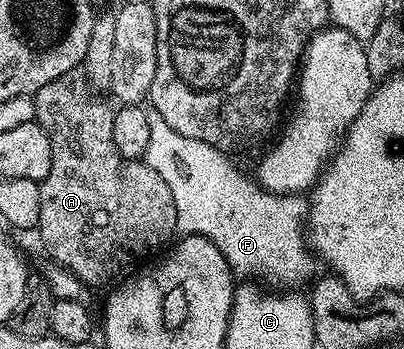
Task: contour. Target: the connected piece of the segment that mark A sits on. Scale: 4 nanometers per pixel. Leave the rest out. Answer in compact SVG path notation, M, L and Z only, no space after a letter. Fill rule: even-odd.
M80 68L72 69L67 75L59 75L59 79L51 79L51 83L39 87L39 91L32 94L35 120L43 127L43 131L47 131L47 139L51 139L51 167L43 180L39 182L41 186L39 191L39 219L35 226L35 233L41 236L41 245L49 252L49 257L53 260L52 264L76 275L81 280L81 284L86 287L109 284L109 286L112 286L118 279L132 274L138 266L148 262L158 252L156 249L160 245L166 244L165 246L168 246L174 240L173 233L178 232L175 198L171 196L171 187L167 187L167 183L163 183L160 175L152 167L145 164L144 160L125 161L123 155L119 155L119 150L115 148L115 135L111 135L114 110L109 109L108 103L101 97L104 96L95 92Z

